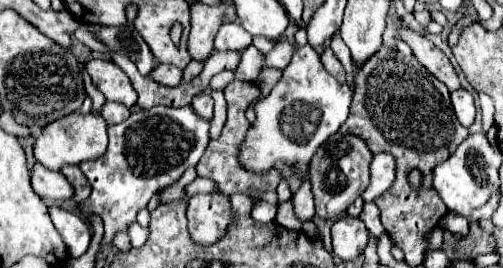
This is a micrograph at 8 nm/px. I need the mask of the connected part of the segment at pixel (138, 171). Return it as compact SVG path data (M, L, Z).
M154 106L150 110L134 110L128 120L108 126L110 144L106 154L94 162L80 164L92 186L92 194L80 210L84 216L92 212L102 216L102 244L110 244L116 232L126 230L126 224L136 220L138 210L146 208L158 188L174 184L186 168L198 164L208 146L208 128L208 120L198 116L192 106Z

